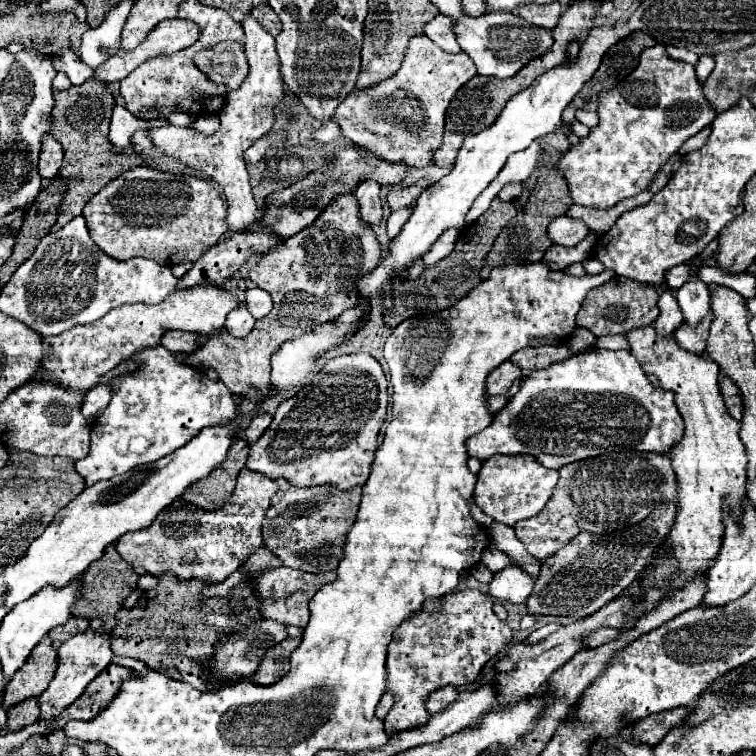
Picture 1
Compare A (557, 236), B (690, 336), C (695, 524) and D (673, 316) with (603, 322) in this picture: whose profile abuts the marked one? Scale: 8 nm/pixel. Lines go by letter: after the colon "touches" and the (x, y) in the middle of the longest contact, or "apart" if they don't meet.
A: apart
B: apart
C: touches (639, 327)
D: touches (657, 307)

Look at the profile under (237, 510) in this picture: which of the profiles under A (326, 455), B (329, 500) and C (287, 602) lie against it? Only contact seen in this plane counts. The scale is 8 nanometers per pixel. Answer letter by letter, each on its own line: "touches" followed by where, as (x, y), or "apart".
A: touches (260, 473)
B: touches (262, 524)
C: touches (226, 578)

